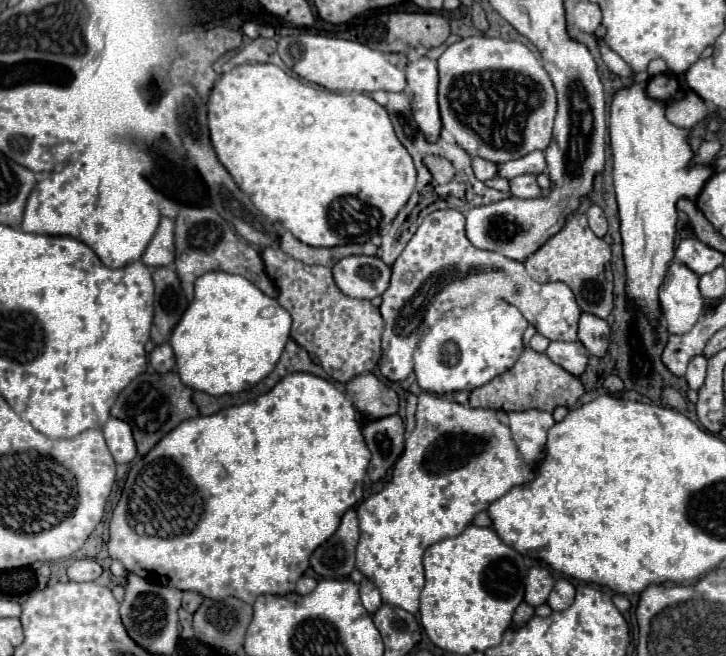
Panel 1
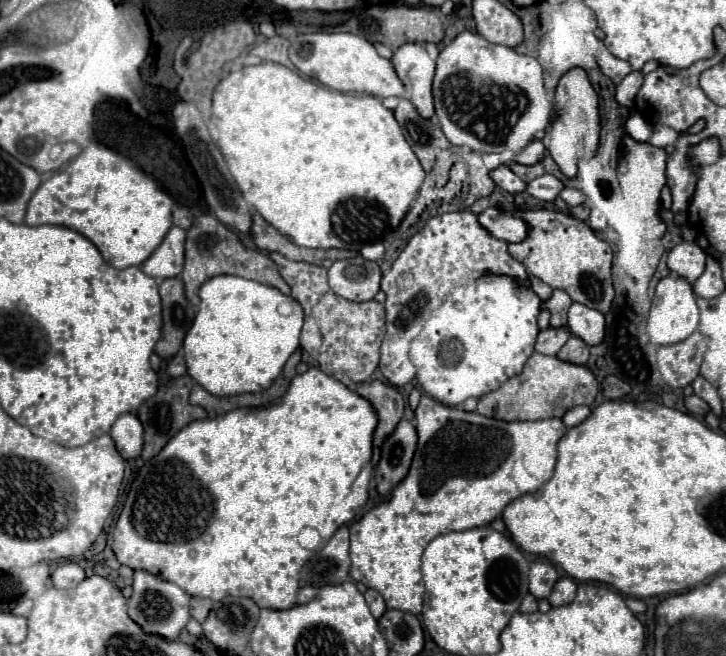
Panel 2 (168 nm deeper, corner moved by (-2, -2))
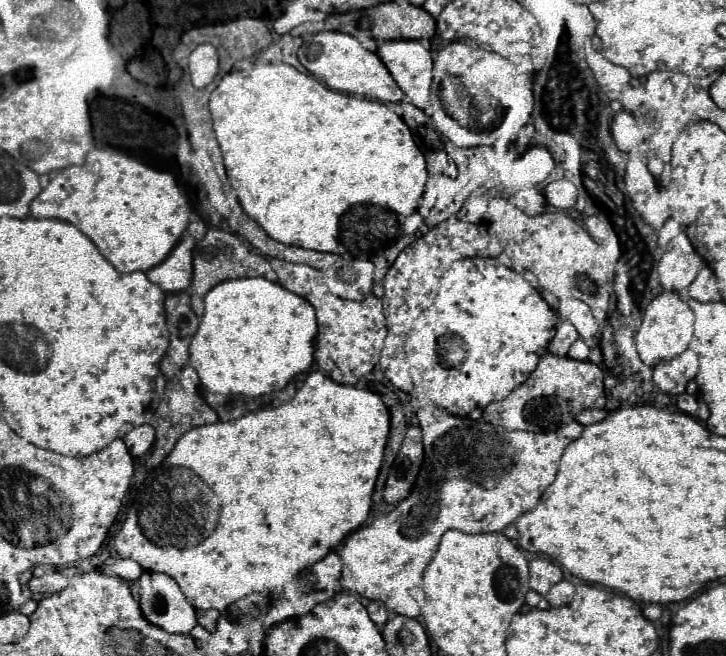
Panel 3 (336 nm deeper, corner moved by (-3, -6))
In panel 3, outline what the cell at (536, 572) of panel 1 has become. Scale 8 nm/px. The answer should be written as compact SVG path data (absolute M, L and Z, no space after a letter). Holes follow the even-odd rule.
M535 558L533 562L529 562L531 568L531 578L529 578L529 586L539 592L539 594L547 594L549 588L553 584L557 584L559 580L563 580L563 572L561 568L545 558Z

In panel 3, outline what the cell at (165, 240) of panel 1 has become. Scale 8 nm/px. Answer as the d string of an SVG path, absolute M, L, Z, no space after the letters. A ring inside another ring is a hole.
M183 234L177 246L151 270L147 276L165 292L181 292L191 282L193 272L193 246L195 240L189 234Z

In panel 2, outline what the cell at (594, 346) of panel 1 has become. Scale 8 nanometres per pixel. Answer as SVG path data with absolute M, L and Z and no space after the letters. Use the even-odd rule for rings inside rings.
M572 304L568 310L568 328L572 334L580 336L588 346L598 346L604 342L604 314L582 304Z

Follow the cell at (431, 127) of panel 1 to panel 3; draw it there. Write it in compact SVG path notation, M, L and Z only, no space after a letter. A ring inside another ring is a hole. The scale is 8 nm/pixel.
M389 40L379 46L377 54L411 104L427 108L433 79L431 51L420 40Z

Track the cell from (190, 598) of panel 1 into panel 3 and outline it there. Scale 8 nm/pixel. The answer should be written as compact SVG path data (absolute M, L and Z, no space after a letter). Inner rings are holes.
M199 610L199 612L197 612L197 622L199 622L199 626L203 626L203 628L209 630L209 632L215 628L217 618L219 618L219 612L217 612L217 610Z

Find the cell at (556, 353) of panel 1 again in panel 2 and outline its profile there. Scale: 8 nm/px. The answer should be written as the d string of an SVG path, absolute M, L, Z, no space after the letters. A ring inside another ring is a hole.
M570 336L568 342L560 348L560 352L556 354L560 360L564 362L570 362L570 364L578 364L578 366L584 366L586 360L588 360L588 346L582 338L578 336Z

